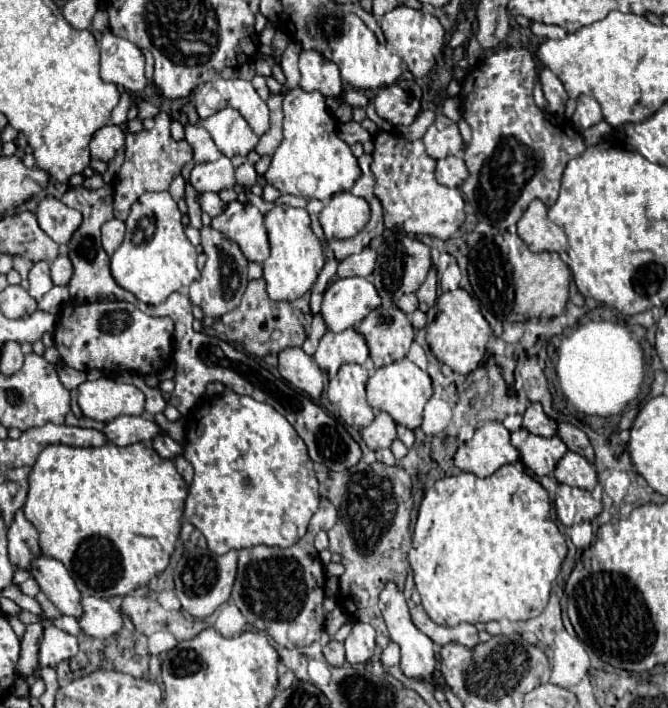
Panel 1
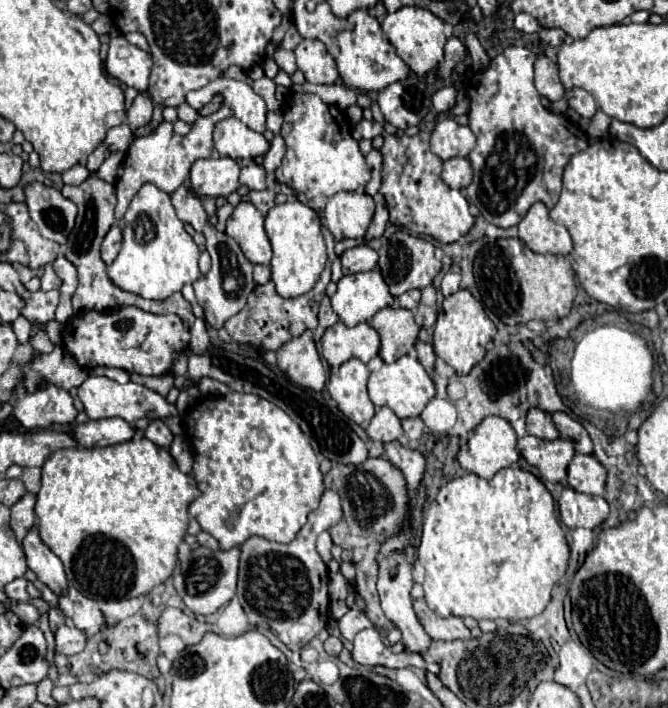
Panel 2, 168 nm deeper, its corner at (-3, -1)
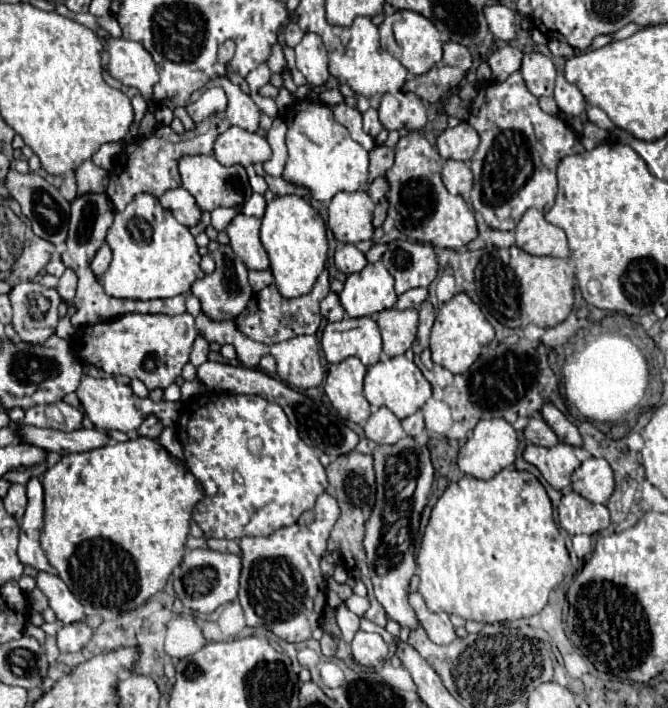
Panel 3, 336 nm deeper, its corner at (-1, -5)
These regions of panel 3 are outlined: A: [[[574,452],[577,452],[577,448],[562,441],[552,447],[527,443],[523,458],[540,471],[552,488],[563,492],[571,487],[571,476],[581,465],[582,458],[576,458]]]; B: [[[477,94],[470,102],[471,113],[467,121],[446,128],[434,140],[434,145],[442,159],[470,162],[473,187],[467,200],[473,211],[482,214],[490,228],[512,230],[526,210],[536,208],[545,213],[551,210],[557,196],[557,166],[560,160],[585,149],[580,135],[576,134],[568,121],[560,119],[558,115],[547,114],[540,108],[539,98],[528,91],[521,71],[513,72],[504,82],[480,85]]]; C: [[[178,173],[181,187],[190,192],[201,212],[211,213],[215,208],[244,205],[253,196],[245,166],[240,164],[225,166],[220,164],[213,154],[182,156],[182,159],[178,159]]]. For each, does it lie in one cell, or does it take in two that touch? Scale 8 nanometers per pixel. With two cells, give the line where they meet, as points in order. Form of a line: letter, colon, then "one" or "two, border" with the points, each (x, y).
A: one
B: two, border (467, 120), (479, 137), (479, 143), (470, 161)
C: one

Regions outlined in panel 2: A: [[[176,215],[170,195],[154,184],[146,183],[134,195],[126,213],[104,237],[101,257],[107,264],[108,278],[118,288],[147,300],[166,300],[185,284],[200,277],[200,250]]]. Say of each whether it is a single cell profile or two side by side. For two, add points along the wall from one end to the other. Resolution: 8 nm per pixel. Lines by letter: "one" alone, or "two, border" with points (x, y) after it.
A: two, border (117, 222), (122, 235), (121, 247), (109, 266)

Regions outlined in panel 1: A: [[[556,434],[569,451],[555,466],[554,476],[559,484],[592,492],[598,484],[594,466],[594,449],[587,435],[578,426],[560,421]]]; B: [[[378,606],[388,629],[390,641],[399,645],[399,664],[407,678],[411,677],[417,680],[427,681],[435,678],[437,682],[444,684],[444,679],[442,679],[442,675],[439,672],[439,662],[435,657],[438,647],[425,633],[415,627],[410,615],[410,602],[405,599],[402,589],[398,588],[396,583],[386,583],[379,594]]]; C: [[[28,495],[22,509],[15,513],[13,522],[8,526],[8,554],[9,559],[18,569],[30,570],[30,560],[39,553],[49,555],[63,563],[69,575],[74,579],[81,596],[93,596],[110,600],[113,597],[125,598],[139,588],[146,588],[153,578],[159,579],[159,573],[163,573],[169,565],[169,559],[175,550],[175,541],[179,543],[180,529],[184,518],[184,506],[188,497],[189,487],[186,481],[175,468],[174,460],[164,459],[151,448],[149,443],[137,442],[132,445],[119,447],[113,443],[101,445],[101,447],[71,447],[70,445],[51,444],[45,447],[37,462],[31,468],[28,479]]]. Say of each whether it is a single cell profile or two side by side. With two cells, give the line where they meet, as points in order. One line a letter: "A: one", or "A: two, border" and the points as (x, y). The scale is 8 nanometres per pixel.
A: two, border (569, 450), (582, 454), (593, 464)
B: one
C: two, border (22, 509), (24, 516), (36, 528), (40, 552)

